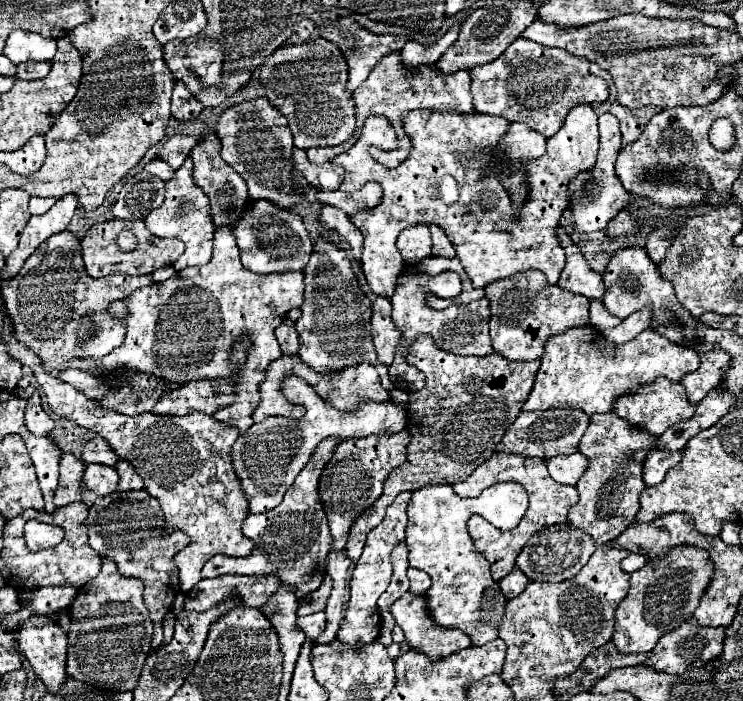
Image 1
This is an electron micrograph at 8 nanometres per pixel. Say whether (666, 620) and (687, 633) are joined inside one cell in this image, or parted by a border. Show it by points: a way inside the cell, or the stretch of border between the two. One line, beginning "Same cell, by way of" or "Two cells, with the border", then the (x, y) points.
Two cells, with the border (649, 653), (664, 634), (676, 631), (676, 628), (679, 628), (684, 620), (694, 616)

